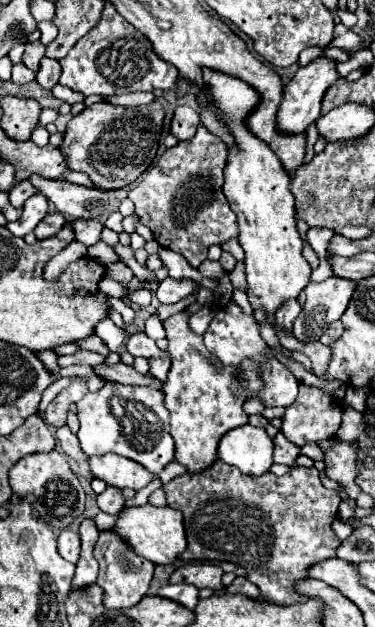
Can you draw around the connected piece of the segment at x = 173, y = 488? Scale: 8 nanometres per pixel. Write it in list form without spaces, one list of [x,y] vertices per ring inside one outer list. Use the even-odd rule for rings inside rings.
[[[220,459],[212,469],[202,473],[186,473],[162,485],[168,505],[182,511],[184,529],[188,537],[188,549],[180,553],[182,561],[230,561],[242,565],[248,571],[248,581],[252,581],[268,603],[292,605],[306,601],[306,597],[296,595],[296,581],[306,577],[306,569],[318,561],[334,557],[340,539],[332,531],[332,521],[336,519],[340,495],[338,491],[326,489],[320,481],[316,467],[294,467],[288,475],[276,477],[274,473],[264,473],[260,477],[244,475],[236,467],[222,463]]]

